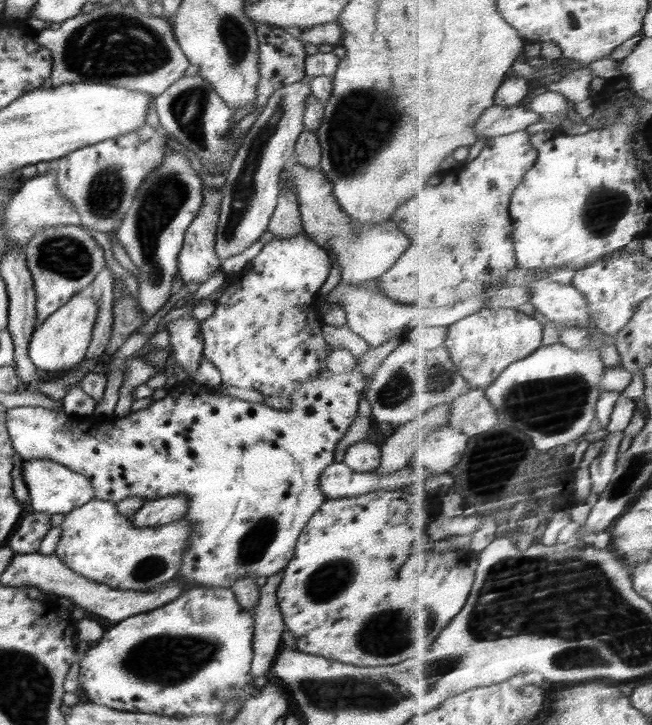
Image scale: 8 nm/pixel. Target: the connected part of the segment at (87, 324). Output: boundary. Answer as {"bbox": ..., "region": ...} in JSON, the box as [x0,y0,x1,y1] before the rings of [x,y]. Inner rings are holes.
{"bbox":[28,297,99,375],"region":[[[70,297],[57,312],[48,316],[43,324],[37,326],[28,343],[28,356],[36,368],[44,372],[59,372],[59,375],[70,372],[86,356],[91,343],[93,326],[98,317],[99,307],[94,297]]]}

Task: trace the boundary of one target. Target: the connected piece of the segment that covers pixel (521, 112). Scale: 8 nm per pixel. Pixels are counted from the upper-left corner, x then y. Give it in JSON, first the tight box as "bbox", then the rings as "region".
{"bbox":[476,104,542,138],"region":[[[524,104],[517,107],[494,105],[484,112],[476,132],[480,138],[496,138],[518,131],[525,131],[528,126],[542,121],[542,114],[534,112],[530,106]]]}

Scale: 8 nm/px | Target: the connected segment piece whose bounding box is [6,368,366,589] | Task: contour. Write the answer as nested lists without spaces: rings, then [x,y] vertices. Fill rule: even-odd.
[[[356,368],[348,374],[330,374],[330,376],[318,376],[305,382],[300,382],[290,395],[290,409],[273,409],[260,402],[249,402],[228,396],[222,392],[208,392],[208,390],[192,390],[192,398],[166,398],[160,399],[164,402],[162,406],[156,406],[160,402],[153,401],[146,408],[137,412],[128,411],[124,418],[112,418],[110,424],[103,424],[95,417],[83,419],[80,416],[66,414],[61,408],[58,412],[46,410],[41,406],[16,406],[8,408],[6,412],[7,429],[16,453],[26,460],[53,460],[66,468],[84,475],[90,479],[94,487],[94,498],[98,500],[119,503],[128,496],[138,496],[145,501],[164,498],[168,495],[186,495],[188,497],[188,510],[182,520],[189,520],[193,524],[192,538],[188,540],[188,552],[182,560],[182,568],[178,570],[177,578],[183,576],[182,580],[192,580],[206,587],[232,588],[236,580],[250,575],[252,577],[272,576],[283,571],[288,561],[294,556],[296,538],[304,526],[311,520],[311,516],[320,508],[326,500],[324,492],[320,490],[320,473],[324,468],[334,462],[336,444],[344,436],[348,427],[354,422],[358,412],[358,402],[366,388],[366,377]]]

